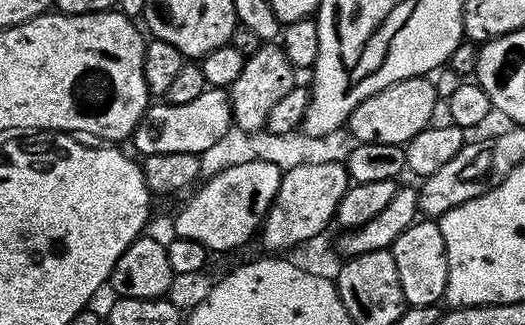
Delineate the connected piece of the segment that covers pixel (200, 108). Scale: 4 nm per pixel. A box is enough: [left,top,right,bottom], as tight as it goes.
[132,88,234,155]

